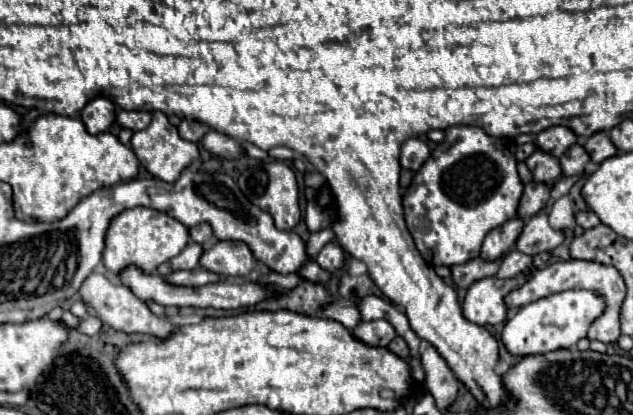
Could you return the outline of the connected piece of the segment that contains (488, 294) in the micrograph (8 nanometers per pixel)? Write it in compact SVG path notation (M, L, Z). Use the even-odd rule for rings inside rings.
M536 267L530 271L512 277L512 279L498 279L498 277L488 277L480 279L474 285L470 285L464 301L462 301L462 313L466 319L470 319L476 325L500 325L506 321L508 305L506 305L506 295L512 293L514 289L522 287L526 281L530 281L532 273Z

